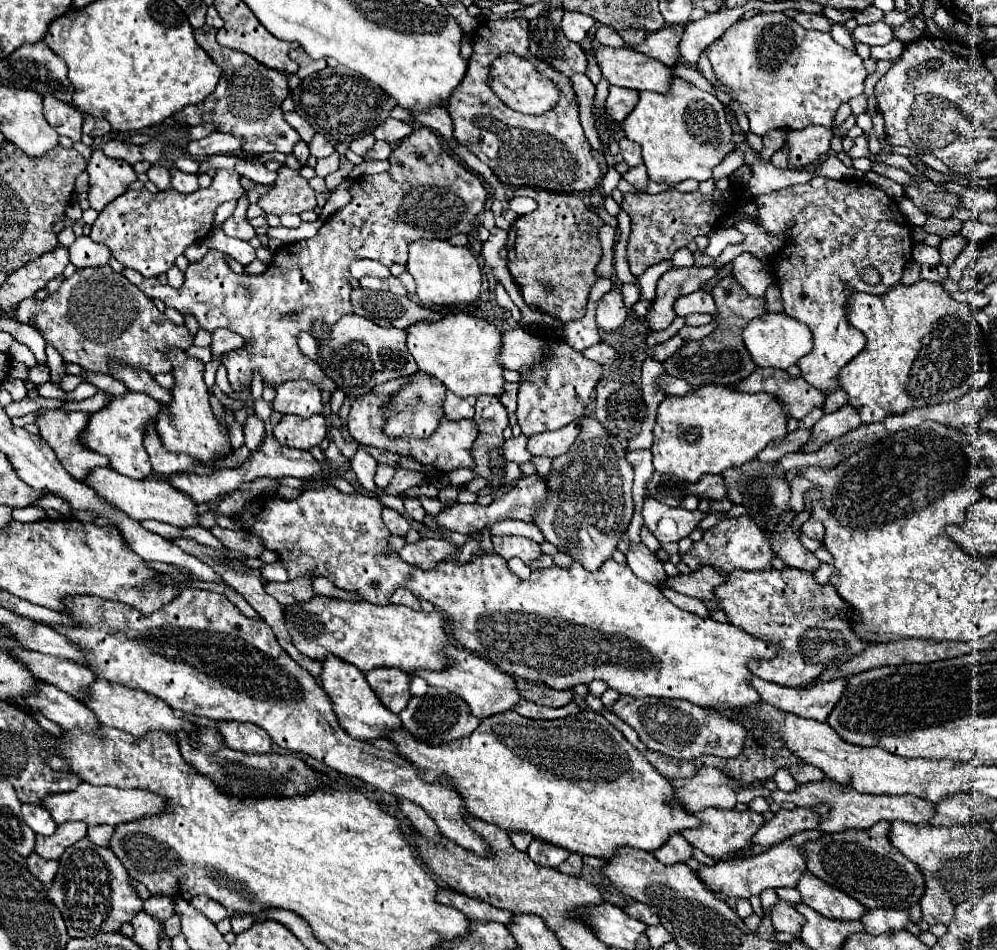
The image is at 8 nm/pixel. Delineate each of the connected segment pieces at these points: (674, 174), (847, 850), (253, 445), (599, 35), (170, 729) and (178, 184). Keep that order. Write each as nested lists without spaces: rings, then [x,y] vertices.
[[[673,79],[667,93],[641,91],[637,107],[623,121],[625,137],[641,145],[643,163],[647,173],[657,183],[679,183],[685,179],[705,181],[711,177],[715,165],[719,165],[729,151],[735,149],[731,143],[731,127],[725,117],[725,107],[715,95],[697,89],[695,85]]]
[[[879,821],[869,829],[825,833],[817,841],[807,841],[803,847],[807,869],[815,877],[857,899],[867,909],[909,909],[909,905],[919,903],[923,895],[923,877],[917,865],[907,861],[889,843],[889,827],[889,821]]]
[[[255,413],[247,417],[247,421],[243,425],[243,435],[245,435],[245,445],[251,451],[255,451],[261,445],[261,439],[265,435],[265,427],[263,427],[263,421]]]
[[[601,25],[597,31],[595,31],[595,39],[601,43],[601,45],[609,45],[609,47],[625,47],[623,39],[619,37],[619,33],[611,27],[605,27]]]
[[[97,679],[87,687],[87,699],[83,703],[95,713],[95,717],[103,725],[127,731],[127,733],[137,735],[137,737],[143,737],[149,731],[165,731],[165,733],[173,735],[173,733],[185,729],[185,731],[191,733],[191,741],[195,745],[197,733],[195,733],[193,723],[183,719],[183,717],[177,717],[173,713],[173,709],[169,709],[163,701],[157,701],[155,697],[149,697],[149,693],[145,693],[141,689],[131,689],[131,687],[125,687],[121,683],[111,683],[111,681],[105,681],[105,679]]]
[[[175,165],[169,167],[169,173],[171,173],[171,185],[173,185],[173,189],[177,189],[177,191],[181,191],[181,193],[193,193],[193,191],[199,189],[197,175],[183,173],[183,171],[179,171]]]

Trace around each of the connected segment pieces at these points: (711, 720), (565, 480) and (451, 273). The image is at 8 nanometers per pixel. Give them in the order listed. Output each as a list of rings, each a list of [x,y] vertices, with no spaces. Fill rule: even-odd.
[[[619,697],[611,705],[611,711],[627,725],[631,725],[649,749],[675,759],[697,759],[703,755],[735,759],[737,755],[741,755],[747,737],[747,731],[737,721],[729,721],[725,717],[719,717],[711,709],[703,709],[681,699]]]
[[[593,417],[581,419],[581,433],[571,449],[551,463],[547,481],[547,501],[533,515],[533,523],[543,537],[559,551],[581,561],[589,571],[595,571],[611,557],[617,543],[625,537],[633,515],[633,465],[625,459],[625,445],[603,429]]]
[[[419,239],[409,245],[407,271],[417,283],[417,297],[423,307],[467,307],[479,299],[481,269],[475,255],[467,247],[455,247],[449,241]]]

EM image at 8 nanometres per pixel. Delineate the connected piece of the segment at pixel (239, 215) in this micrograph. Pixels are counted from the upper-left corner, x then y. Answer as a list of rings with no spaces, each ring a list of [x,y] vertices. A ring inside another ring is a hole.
[[[245,191],[243,197],[239,199],[239,209],[235,209],[233,217],[229,217],[229,219],[221,225],[221,229],[223,229],[225,235],[237,237],[237,239],[245,239],[245,241],[249,241],[251,237],[255,237],[255,229],[249,225],[247,217],[245,217],[247,207],[249,207],[249,199],[247,199],[247,191]]]

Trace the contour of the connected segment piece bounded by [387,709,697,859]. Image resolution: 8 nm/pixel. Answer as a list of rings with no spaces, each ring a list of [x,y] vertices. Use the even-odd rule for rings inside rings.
[[[591,709],[555,721],[525,719],[515,711],[497,713],[481,721],[469,737],[455,739],[445,745],[423,743],[403,727],[395,729],[387,737],[397,747],[399,755],[421,771],[419,775],[423,781],[449,781],[453,789],[461,793],[465,809],[473,817],[493,823],[505,831],[529,833],[531,837],[563,847],[569,853],[607,859],[623,845],[653,851],[659,849],[671,833],[697,825],[695,817],[677,803],[673,807],[667,805],[673,801],[673,787],[669,781],[623,737],[621,731],[615,729],[615,725]]]

